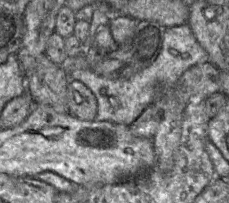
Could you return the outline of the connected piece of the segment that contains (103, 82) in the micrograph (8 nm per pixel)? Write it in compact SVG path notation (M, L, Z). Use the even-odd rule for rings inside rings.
M184 24L166 28L162 49L157 58L149 67L129 79L110 79L91 70L74 70L68 76L70 80L82 82L95 95L97 100L96 121L109 121L129 126L155 101L158 87L173 87L186 70L206 62L209 62L208 53L198 43L190 26ZM109 97L115 99L118 107L110 103Z

